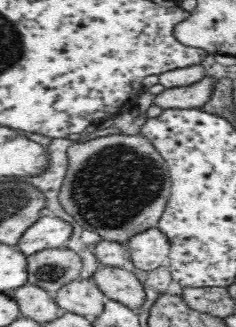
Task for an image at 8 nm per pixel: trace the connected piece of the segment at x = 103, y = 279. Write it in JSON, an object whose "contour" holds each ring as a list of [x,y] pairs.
{"contour":[[[100,265],[93,273],[92,280],[107,299],[123,303],[133,310],[145,302],[143,285],[133,272],[119,267]]]}

